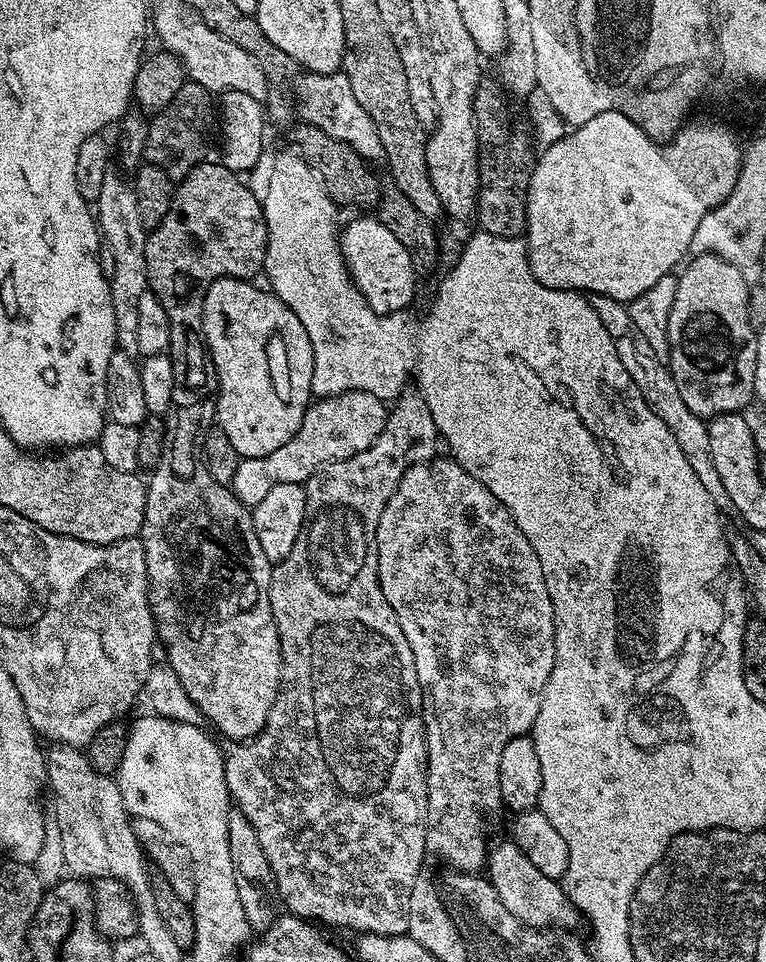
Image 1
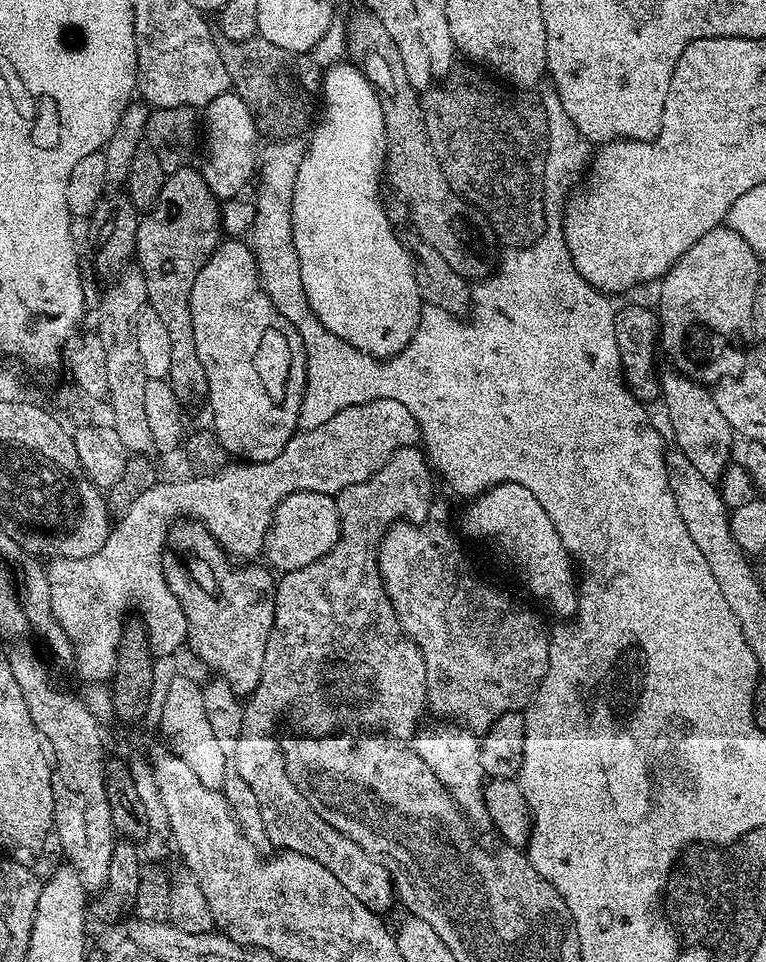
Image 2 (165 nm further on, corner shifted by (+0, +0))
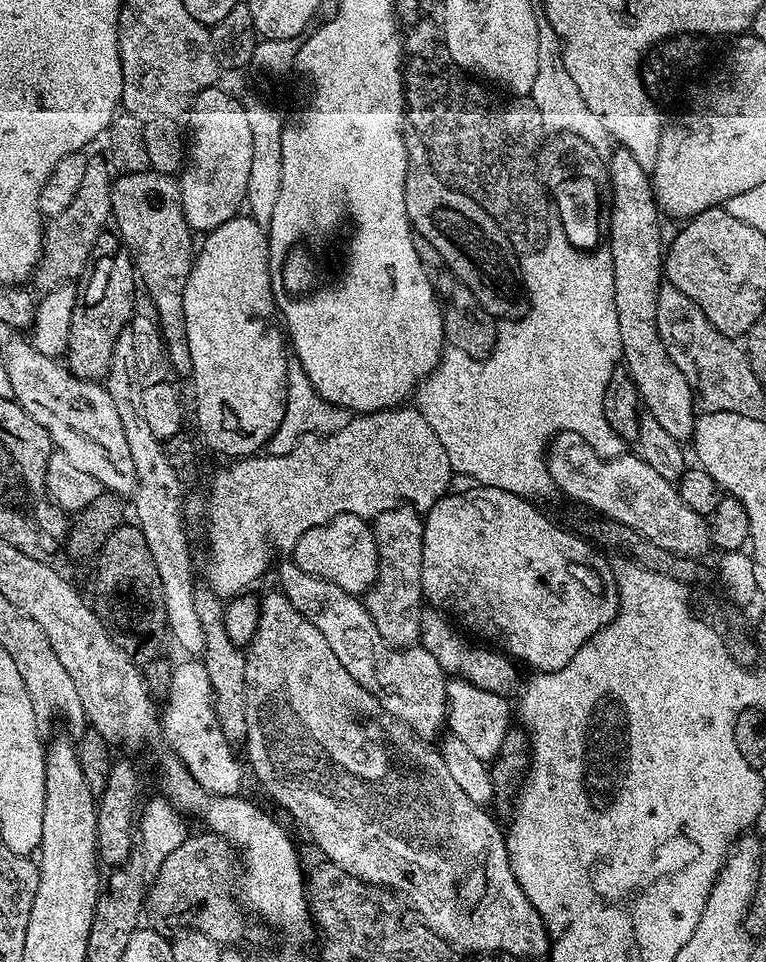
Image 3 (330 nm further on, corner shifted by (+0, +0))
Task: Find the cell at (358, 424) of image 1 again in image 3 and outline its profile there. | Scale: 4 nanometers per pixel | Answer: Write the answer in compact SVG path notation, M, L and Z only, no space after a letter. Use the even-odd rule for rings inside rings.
M400 406L395 410L385 410L383 412L366 412L356 414L349 419L346 426L337 432L327 434L313 434L304 436L296 441L294 450L290 454L281 456L269 456L267 454L257 454L236 458L231 461L229 468L224 468L212 480L212 485L208 488L208 584L207 587L215 592L221 598L235 598L248 588L268 567L272 564L272 555L276 548L284 554L291 553L292 548L314 526L322 526L330 522L334 517L342 514L354 514L365 518L375 518L381 516L386 510L398 508L405 504L416 509L417 512L427 513L429 508L434 506L449 491L448 483L454 480L454 473L450 466L450 458L446 458L446 449L442 447L442 442L438 442L438 434L430 430L430 422L426 422L424 415L420 413L419 408L415 406Z

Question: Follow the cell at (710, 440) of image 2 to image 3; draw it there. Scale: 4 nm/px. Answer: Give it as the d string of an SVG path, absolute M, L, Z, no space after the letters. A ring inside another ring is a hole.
M617 147L607 157L608 183L612 190L612 213L606 216L606 251L612 255L614 262L614 310L618 310L618 334L620 335L620 351L623 367L627 368L634 386L638 390L647 415L657 419L662 430L670 434L670 438L681 442L691 441L696 430L698 401L692 391L690 382L678 366L666 354L666 346L662 346L662 338L658 334L656 319L658 318L658 294L662 283L662 265L666 255L665 241L660 241L660 219L662 213L656 206L656 192L652 189L652 178L649 169L638 166L634 154L630 150Z

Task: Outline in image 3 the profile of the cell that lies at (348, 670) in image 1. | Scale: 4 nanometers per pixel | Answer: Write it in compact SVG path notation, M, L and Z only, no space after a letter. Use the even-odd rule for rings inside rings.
M401 506L386 510L381 516L375 517L372 524L372 533L376 536L376 545L380 555L380 575L376 577L375 584L368 589L363 597L364 607L374 618L378 630L393 646L412 646L420 639L420 626L422 623L422 607L425 603L422 590L422 534L424 522L421 513L411 506Z

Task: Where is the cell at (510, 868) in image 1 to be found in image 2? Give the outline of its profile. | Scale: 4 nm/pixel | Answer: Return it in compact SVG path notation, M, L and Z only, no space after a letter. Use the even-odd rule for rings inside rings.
M444 726L436 728L433 732L417 731L414 737L414 750L434 774L438 774L438 782L442 782L454 802L463 810L465 816L477 829L488 828L490 821L486 810L484 785L486 777L482 770L482 754L480 753L480 740L475 731L463 726Z

